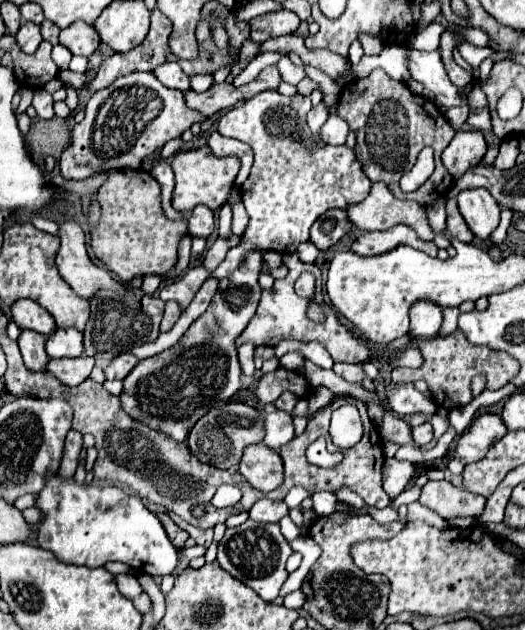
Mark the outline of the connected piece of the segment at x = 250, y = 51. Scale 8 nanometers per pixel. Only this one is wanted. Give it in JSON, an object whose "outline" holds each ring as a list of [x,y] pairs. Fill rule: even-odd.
{"outline":[[[250,39],[244,41],[240,51],[241,54],[239,55],[239,62],[234,64],[230,74],[235,77],[238,76],[241,71],[247,67],[247,64],[258,54],[259,48],[260,44],[252,42]]]}

